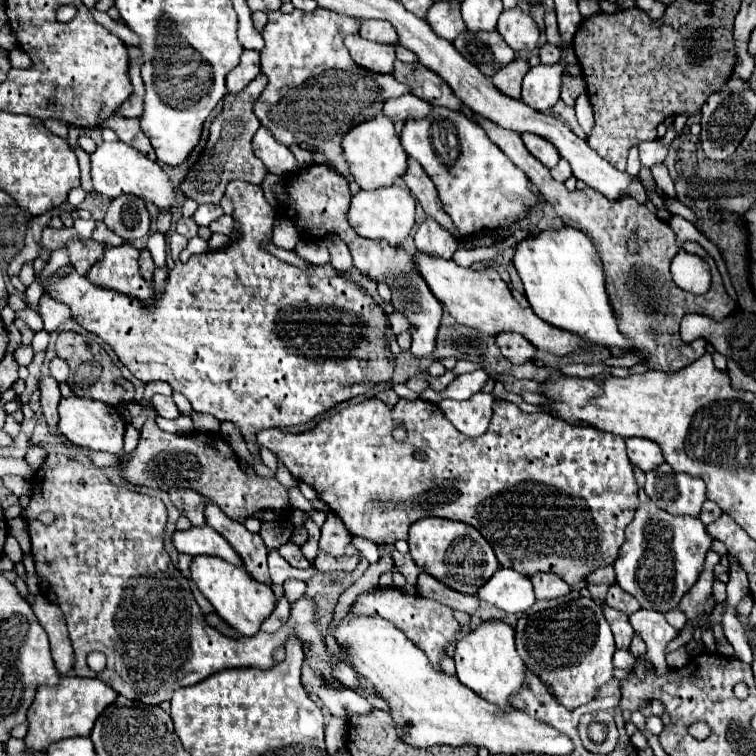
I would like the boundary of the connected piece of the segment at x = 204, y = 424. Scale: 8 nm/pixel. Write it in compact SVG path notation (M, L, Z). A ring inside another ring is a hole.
M192 411L190 417L194 421L196 431L202 431L202 433L218 433L220 431L220 421L216 421L214 415L204 415L204 413Z

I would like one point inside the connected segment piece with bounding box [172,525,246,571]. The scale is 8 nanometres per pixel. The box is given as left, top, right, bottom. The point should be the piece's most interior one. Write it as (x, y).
(203, 540)

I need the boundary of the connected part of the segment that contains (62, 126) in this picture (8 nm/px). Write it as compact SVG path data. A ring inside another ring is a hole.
M44 119L42 123L44 123L52 133L56 133L58 137L62 137L62 139L68 137L68 123L58 121L58 119Z

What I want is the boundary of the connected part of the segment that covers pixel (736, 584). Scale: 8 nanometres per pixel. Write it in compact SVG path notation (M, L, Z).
M740 565L730 567L730 581L726 585L726 601L730 601L732 605L738 605L740 599L744 595L748 595L750 587L748 587L748 575Z

